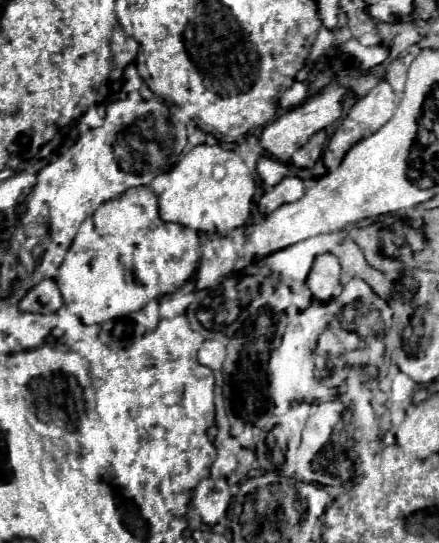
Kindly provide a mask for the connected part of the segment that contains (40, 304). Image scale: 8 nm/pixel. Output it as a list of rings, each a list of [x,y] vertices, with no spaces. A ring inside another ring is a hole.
[[[42,280],[20,298],[18,308],[22,312],[48,314],[48,312],[56,312],[62,304],[64,304],[64,300],[60,296],[56,282],[54,280]]]

